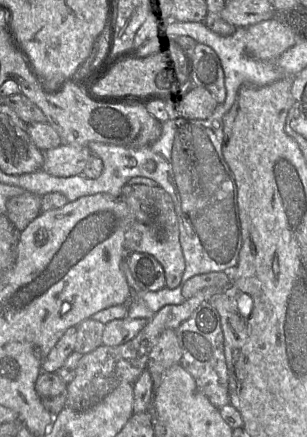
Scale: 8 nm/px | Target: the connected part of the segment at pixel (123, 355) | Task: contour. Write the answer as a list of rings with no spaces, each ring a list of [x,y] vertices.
[[[207,287],[181,304],[166,305],[155,312],[147,325],[130,341],[117,346],[101,344],[95,350],[84,354],[78,362],[74,379],[67,384],[66,407],[76,411],[84,411],[98,404],[122,383],[130,383],[134,386],[146,368],[149,354],[160,334],[166,329],[176,330],[201,303],[210,301],[222,290],[217,287]]]

